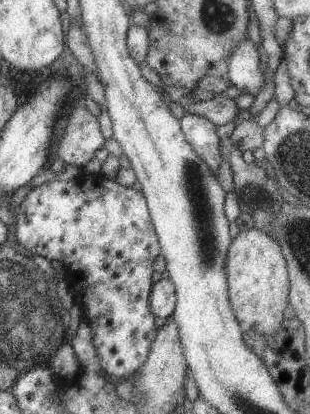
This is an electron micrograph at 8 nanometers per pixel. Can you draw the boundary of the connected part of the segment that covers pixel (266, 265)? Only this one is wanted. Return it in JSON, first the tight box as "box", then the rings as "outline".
{"box":[224,227,290,335],"outline":[[[256,227],[242,231],[228,245],[224,269],[228,281],[228,299],[234,309],[234,317],[240,323],[240,329],[254,329],[262,335],[272,335],[276,329],[280,329],[284,321],[282,311],[288,307],[290,281],[278,243]]]}

